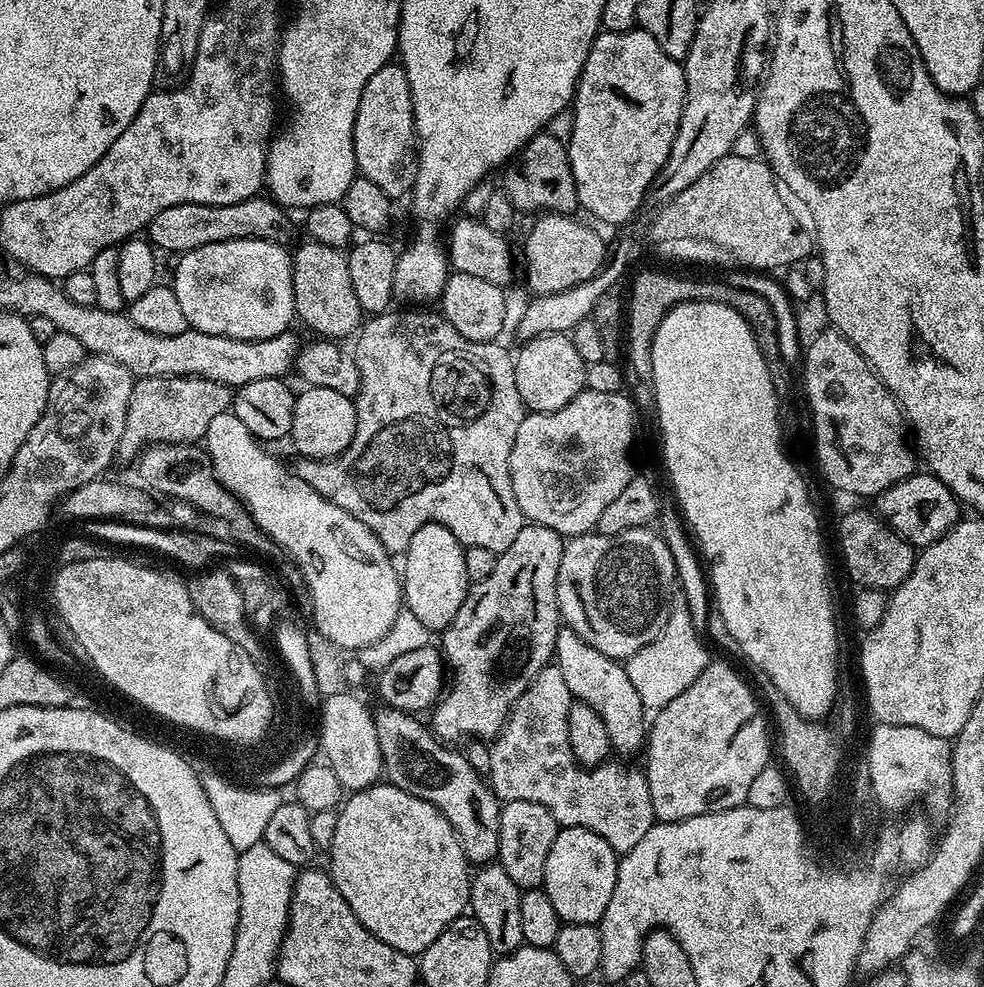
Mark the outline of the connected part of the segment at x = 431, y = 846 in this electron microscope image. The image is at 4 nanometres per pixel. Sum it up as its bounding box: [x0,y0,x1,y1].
[330,782,470,952]

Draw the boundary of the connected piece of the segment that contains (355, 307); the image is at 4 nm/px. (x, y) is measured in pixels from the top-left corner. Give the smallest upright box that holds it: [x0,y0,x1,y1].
[291,240,362,338]

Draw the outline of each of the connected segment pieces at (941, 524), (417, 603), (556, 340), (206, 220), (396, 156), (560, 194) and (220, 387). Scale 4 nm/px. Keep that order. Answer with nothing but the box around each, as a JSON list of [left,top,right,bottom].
[[874,470,962,549],[402,524,470,634],[514,334,585,412],[146,194,292,254],[352,62,418,202],[502,130,580,214],[119,376,234,457]]

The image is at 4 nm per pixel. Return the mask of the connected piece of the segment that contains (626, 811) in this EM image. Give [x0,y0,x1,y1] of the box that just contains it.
[486,666,656,854]

